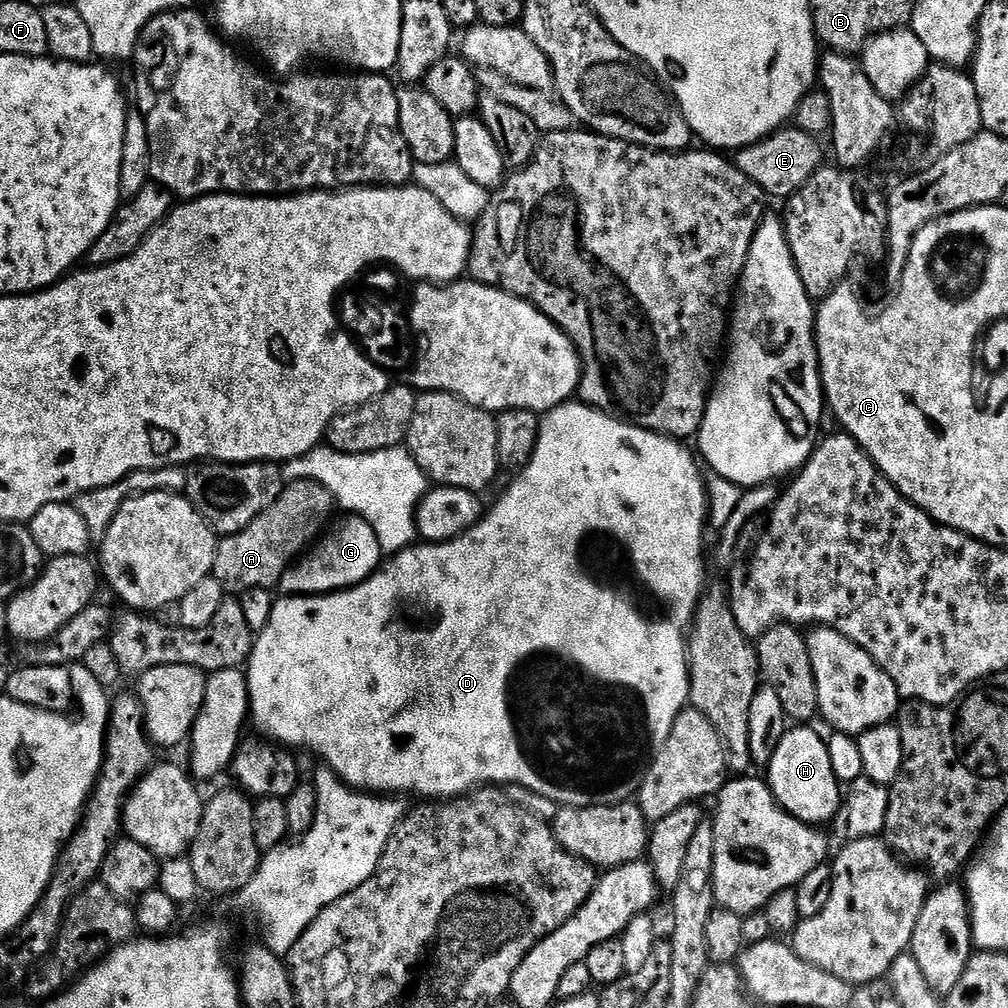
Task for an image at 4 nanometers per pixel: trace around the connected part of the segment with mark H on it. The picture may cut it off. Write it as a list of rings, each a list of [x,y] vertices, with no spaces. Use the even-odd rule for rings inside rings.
[[[792,726],[785,731],[778,742],[778,750],[774,750],[774,758],[766,766],[766,780],[771,785],[777,802],[802,823],[824,826],[827,820],[837,819],[842,808],[842,784],[837,780],[834,769],[830,764],[830,754],[825,737],[820,737],[812,726]]]

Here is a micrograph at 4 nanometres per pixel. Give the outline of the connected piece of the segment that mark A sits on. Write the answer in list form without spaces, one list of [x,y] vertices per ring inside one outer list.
[[[317,480],[285,483],[274,506],[266,506],[266,510],[262,510],[262,514],[258,514],[250,526],[233,536],[223,537],[217,543],[212,575],[232,594],[248,592],[251,588],[275,589],[284,571],[325,531],[332,508],[332,496]]]

